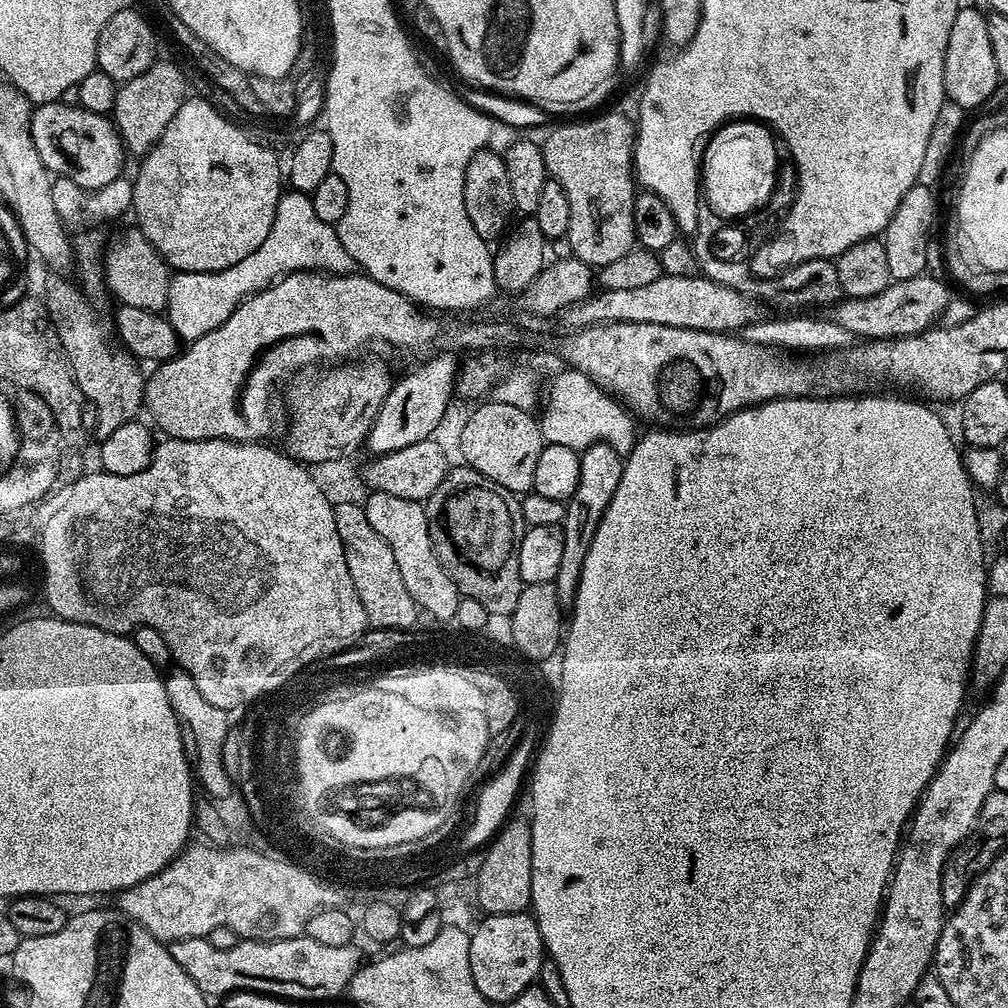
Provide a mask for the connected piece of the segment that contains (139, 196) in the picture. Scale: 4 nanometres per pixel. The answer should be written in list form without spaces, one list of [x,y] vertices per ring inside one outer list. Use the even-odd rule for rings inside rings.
[[[185,99],[178,114],[170,118],[170,126],[162,130],[162,138],[158,138],[156,145],[145,152],[139,161],[140,169],[137,170],[136,181],[132,184],[132,204],[130,200],[130,212],[136,215],[135,227],[153,244],[154,250],[165,260],[168,267],[176,272],[217,272],[226,270],[226,266],[234,266],[234,262],[242,262],[242,258],[254,254],[254,250],[262,246],[266,234],[270,234],[270,226],[274,226],[274,210],[282,195],[282,160],[276,156],[279,155],[273,149],[250,142],[244,128],[231,124],[214,105],[207,104],[204,100]]]

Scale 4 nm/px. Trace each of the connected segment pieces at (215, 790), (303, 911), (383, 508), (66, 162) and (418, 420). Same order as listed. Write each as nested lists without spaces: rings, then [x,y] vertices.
[[[173,667],[164,676],[164,685],[166,686],[166,694],[170,698],[170,704],[174,706],[176,715],[180,717],[183,727],[190,733],[191,743],[192,740],[196,743],[194,768],[198,773],[199,783],[200,780],[204,783],[205,790],[209,792],[207,795],[213,801],[221,802],[220,800],[226,799],[231,792],[234,792],[232,774],[227,772],[224,765],[224,756],[230,744],[230,739],[228,740],[230,713],[218,706],[210,706],[210,702],[206,702],[206,698],[202,698],[198,685],[194,682],[194,678],[190,678],[190,674],[186,674],[186,670]]]
[[[199,843],[185,848],[162,871],[146,878],[146,882],[119,893],[119,911],[142,925],[155,940],[171,942],[195,936],[206,938],[214,926],[230,926],[230,930],[245,940],[285,940],[305,935],[308,920],[325,906],[331,905],[333,889],[307,867],[299,868],[295,859],[281,858],[255,847],[232,848]]]
[[[372,492],[362,507],[370,526],[374,526],[374,530],[386,538],[386,546],[394,550],[394,562],[398,562],[398,570],[402,570],[402,582],[406,582],[406,590],[410,590],[410,598],[414,598],[417,609],[421,613],[429,612],[436,620],[451,621],[462,597],[434,554],[423,503],[410,498],[394,498],[394,494],[385,492]]]
[[[59,102],[37,104],[32,108],[31,131],[34,146],[48,171],[85,190],[108,190],[124,168],[124,139],[108,116],[94,114],[80,105]]]
[[[452,355],[435,356],[393,383],[365,440],[365,447],[371,455],[392,453],[435,435],[433,432],[441,424],[454,397],[460,369],[459,361],[456,362]]]

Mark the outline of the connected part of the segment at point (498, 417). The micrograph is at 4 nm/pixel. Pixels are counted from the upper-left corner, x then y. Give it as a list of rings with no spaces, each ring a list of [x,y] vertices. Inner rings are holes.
[[[493,399],[488,402],[480,402],[468,416],[468,421],[460,428],[460,452],[464,455],[463,463],[469,468],[478,470],[490,482],[498,482],[506,490],[517,494],[528,494],[532,492],[534,482],[534,470],[538,463],[538,454],[544,449],[544,439],[540,433],[540,421],[532,412],[518,410],[518,406],[506,406],[502,402]]]

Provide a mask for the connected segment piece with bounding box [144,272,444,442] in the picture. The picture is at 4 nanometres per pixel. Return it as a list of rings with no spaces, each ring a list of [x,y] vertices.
[[[291,272],[288,276],[281,276],[279,280],[273,282],[268,288],[254,293],[246,300],[241,300],[240,305],[210,334],[202,334],[202,338],[191,341],[179,354],[170,360],[165,360],[159,365],[160,368],[153,376],[147,377],[144,385],[144,402],[146,412],[152,415],[151,423],[164,431],[165,437],[174,440],[238,440],[241,442],[268,442],[276,431],[283,429],[286,424],[286,400],[276,387],[293,374],[299,373],[307,364],[316,364],[319,360],[332,360],[328,362],[348,362],[359,354],[363,348],[368,348],[371,344],[389,344],[392,348],[397,348],[400,352],[426,352],[431,353],[436,343],[444,336],[444,328],[435,320],[435,315],[425,314],[419,307],[413,305],[411,300],[407,300],[398,290],[390,290],[390,286],[382,286],[374,278],[363,274],[349,274],[346,276],[334,276],[323,272]]]

